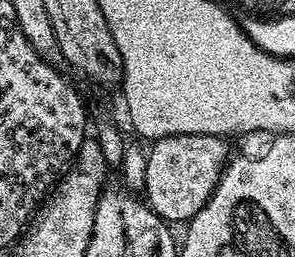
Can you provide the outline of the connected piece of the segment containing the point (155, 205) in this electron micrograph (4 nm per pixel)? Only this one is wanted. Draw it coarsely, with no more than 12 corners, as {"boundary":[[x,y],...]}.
{"boundary":[[171,135],[145,155],[149,208],[170,223],[205,206],[225,137]]}

